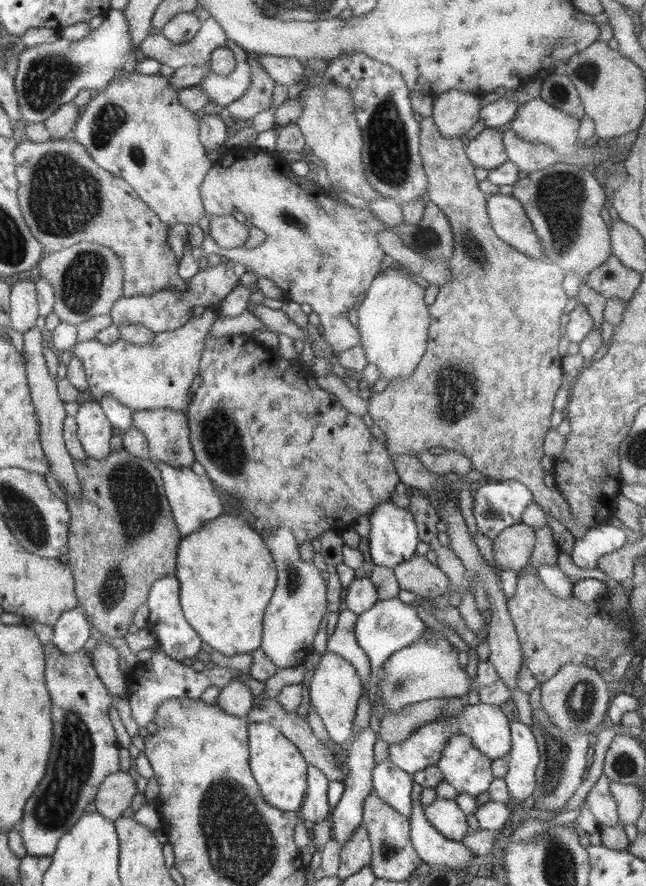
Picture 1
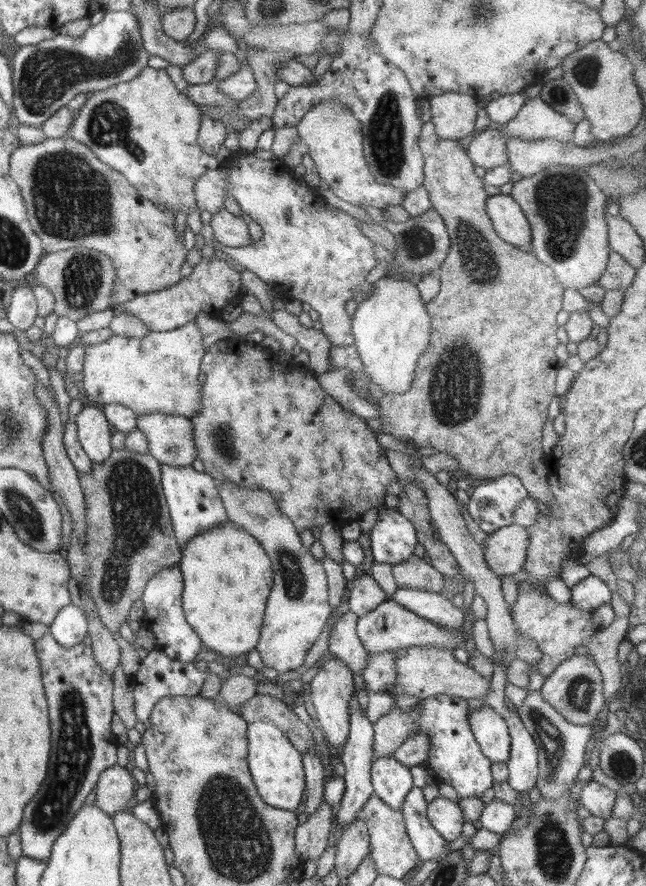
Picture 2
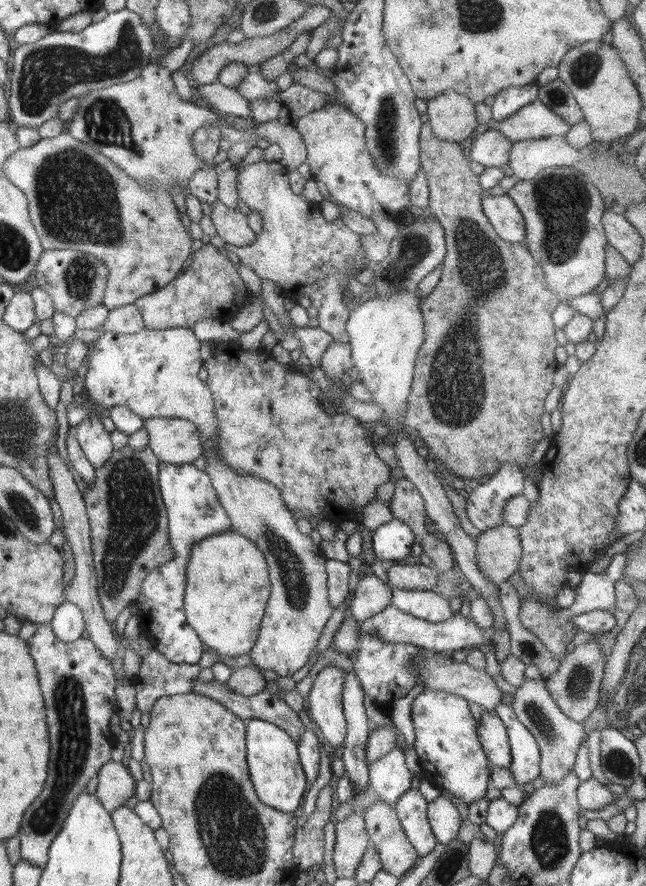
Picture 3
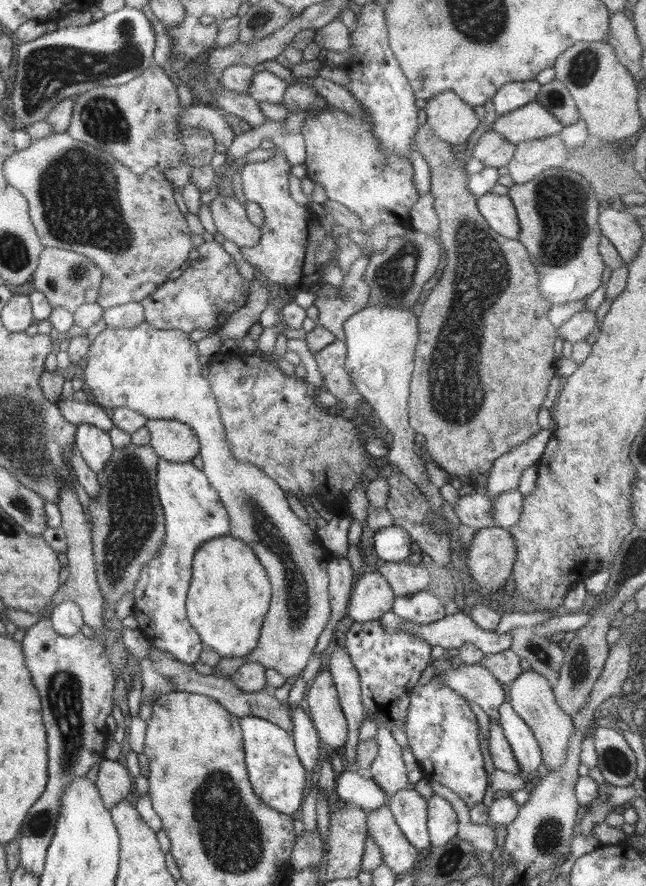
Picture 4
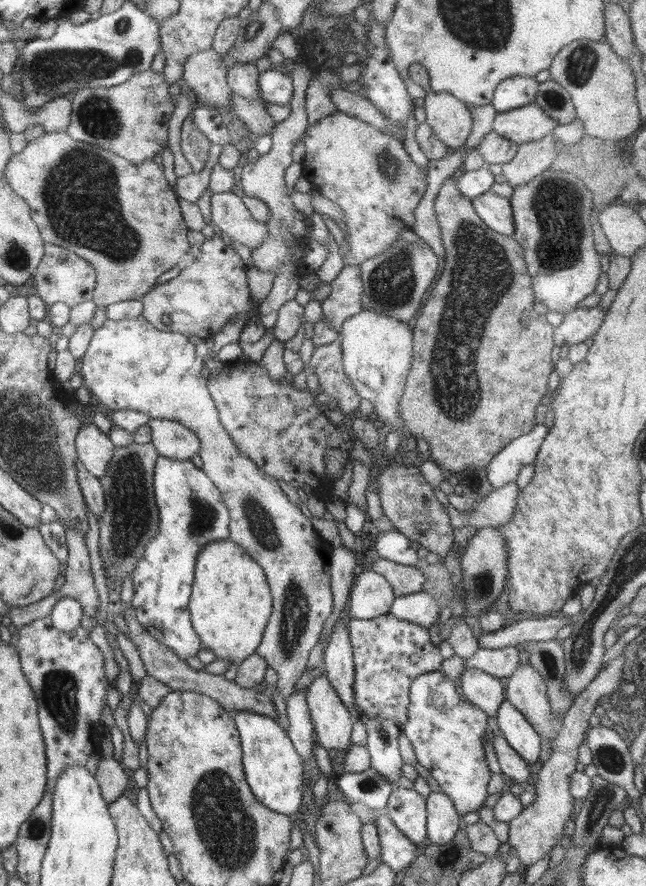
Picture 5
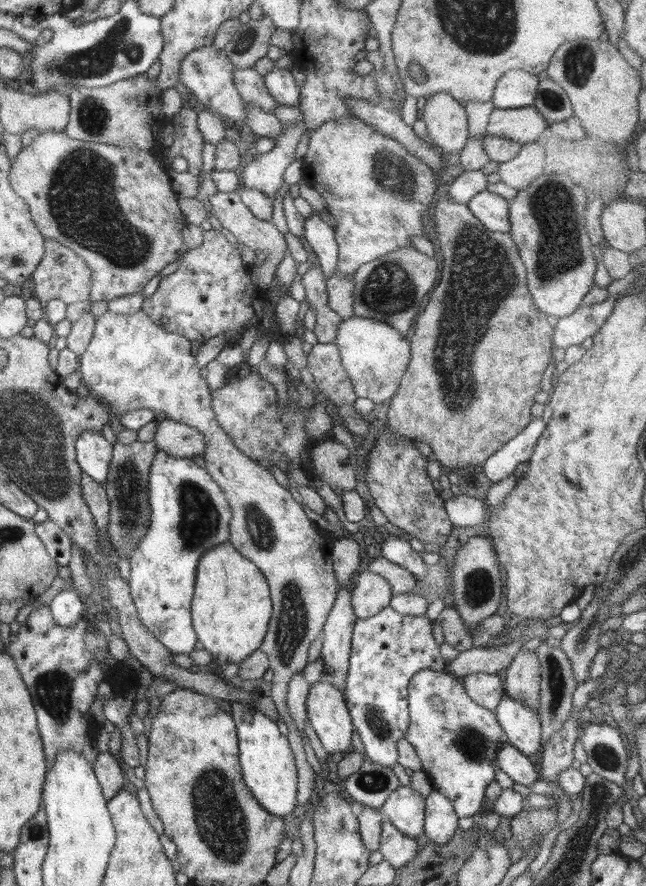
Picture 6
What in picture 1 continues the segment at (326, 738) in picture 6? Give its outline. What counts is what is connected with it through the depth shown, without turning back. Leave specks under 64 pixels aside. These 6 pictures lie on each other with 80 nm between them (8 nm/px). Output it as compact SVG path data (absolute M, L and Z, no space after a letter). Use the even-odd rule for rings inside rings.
M327 650L321 656L310 680L310 706L322 718L322 724L326 727L330 737L329 744L333 748L349 743L354 726L356 706L358 699L362 697L362 692L363 688L354 665L350 664L349 660L344 660L339 654Z

